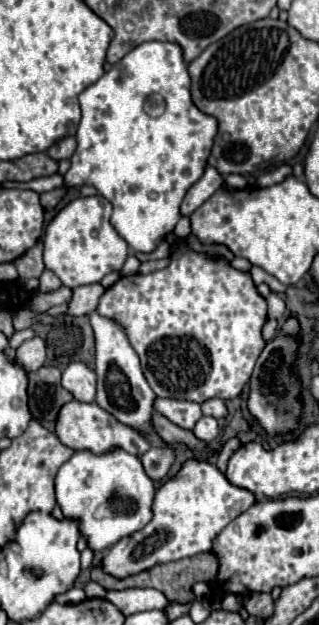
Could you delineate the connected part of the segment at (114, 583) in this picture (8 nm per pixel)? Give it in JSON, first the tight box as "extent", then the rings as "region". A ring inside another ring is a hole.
{"extent":[92,551,218,603],"region":[[[208,551],[208,553],[198,553],[194,557],[186,557],[186,559],[180,559],[180,561],[172,561],[172,563],[162,563],[162,565],[156,565],[152,569],[146,569],[138,575],[130,575],[126,579],[116,579],[116,577],[110,577],[108,573],[104,573],[98,565],[92,567],[92,581],[100,583],[104,589],[128,589],[128,587],[154,587],[158,591],[162,591],[170,601],[178,601],[178,603],[186,603],[186,601],[192,601],[194,595],[192,595],[192,585],[198,583],[198,581],[204,581],[204,583],[210,583],[214,581],[214,577],[218,577],[218,557]]]}

